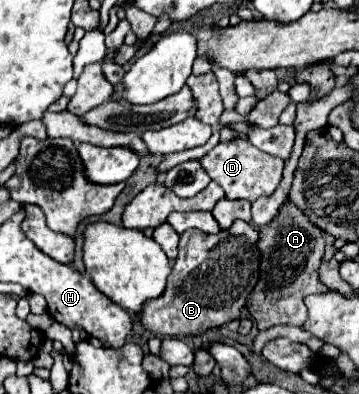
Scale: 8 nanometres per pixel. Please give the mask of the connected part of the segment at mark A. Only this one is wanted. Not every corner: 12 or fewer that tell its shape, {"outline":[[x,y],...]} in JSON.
{"outline":[[291,200],[259,228],[257,328],[303,326],[323,230]]}

